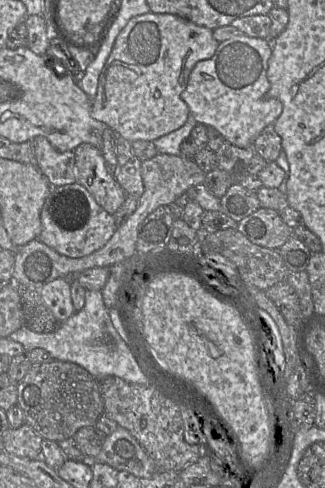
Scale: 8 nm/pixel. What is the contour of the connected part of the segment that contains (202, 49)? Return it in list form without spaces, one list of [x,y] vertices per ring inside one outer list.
[[[149,12],[132,17],[117,35],[99,74],[97,93],[91,100],[91,116],[130,142],[154,141],[179,129],[190,114],[188,105],[181,98],[190,73],[197,62],[210,59],[214,55],[219,43],[213,37],[213,30],[178,15]]]

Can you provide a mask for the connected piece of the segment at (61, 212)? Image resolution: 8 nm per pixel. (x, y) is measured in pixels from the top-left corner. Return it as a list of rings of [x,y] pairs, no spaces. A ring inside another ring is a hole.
[[[78,182],[53,187],[41,214],[42,230],[38,239],[61,255],[78,258],[102,248],[117,229],[115,216],[104,210]]]

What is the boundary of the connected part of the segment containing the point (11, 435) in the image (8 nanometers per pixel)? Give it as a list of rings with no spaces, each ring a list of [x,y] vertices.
[[[28,424],[19,428],[9,428],[2,437],[2,447],[11,454],[21,458],[36,460],[41,455],[43,438]]]

